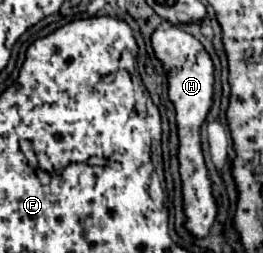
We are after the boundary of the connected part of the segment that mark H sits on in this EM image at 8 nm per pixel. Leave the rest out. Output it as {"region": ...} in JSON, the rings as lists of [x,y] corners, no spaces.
{"region":[[[176,25],[160,27],[152,35],[152,47],[156,57],[164,63],[168,71],[170,83],[170,99],[176,107],[178,119],[178,137],[180,137],[180,177],[182,177],[182,193],[184,193],[184,211],[186,211],[186,229],[196,237],[206,237],[210,227],[216,221],[218,205],[212,191],[212,181],[208,177],[202,143],[200,143],[200,127],[206,121],[212,103],[214,103],[214,63],[206,53],[204,45],[192,37],[190,33],[182,31]]]}

